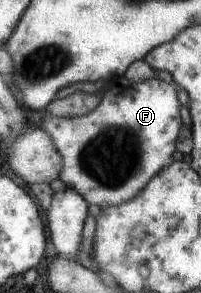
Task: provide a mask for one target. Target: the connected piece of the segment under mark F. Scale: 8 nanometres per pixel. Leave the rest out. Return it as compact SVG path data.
M121 75L109 77L104 85L99 103L89 113L62 118L45 113L41 121L41 129L52 137L63 161L59 179L67 188L75 190L91 211L129 201L157 172L171 164L171 153L176 151L176 137L182 126L177 84L168 84L155 78L131 83Z

